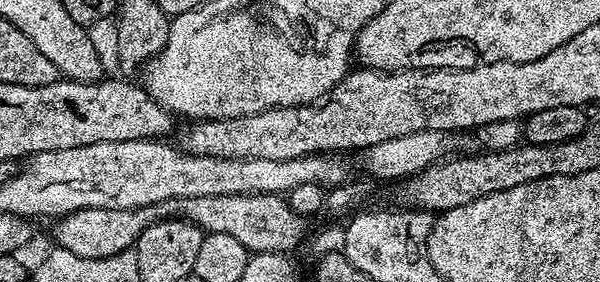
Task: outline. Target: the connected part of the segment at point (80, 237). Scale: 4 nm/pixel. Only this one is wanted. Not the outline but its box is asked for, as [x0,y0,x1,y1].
[53,195,306,257]

